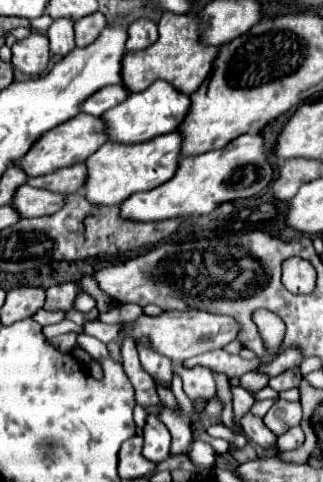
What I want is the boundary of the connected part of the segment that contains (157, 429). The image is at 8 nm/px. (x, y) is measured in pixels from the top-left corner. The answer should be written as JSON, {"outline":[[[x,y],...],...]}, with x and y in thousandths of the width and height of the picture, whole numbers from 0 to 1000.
{"outline":[[[458,861],[452,882],[446,882],[446,927],[440,944],[477,961],[508,956],[526,944],[526,923],[520,923],[520,890],[502,882],[489,861]]]}

